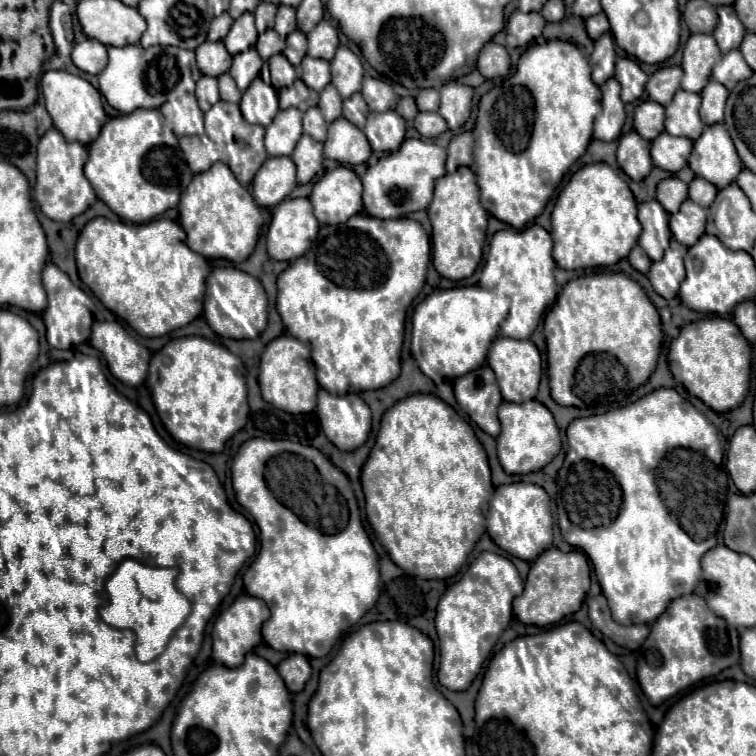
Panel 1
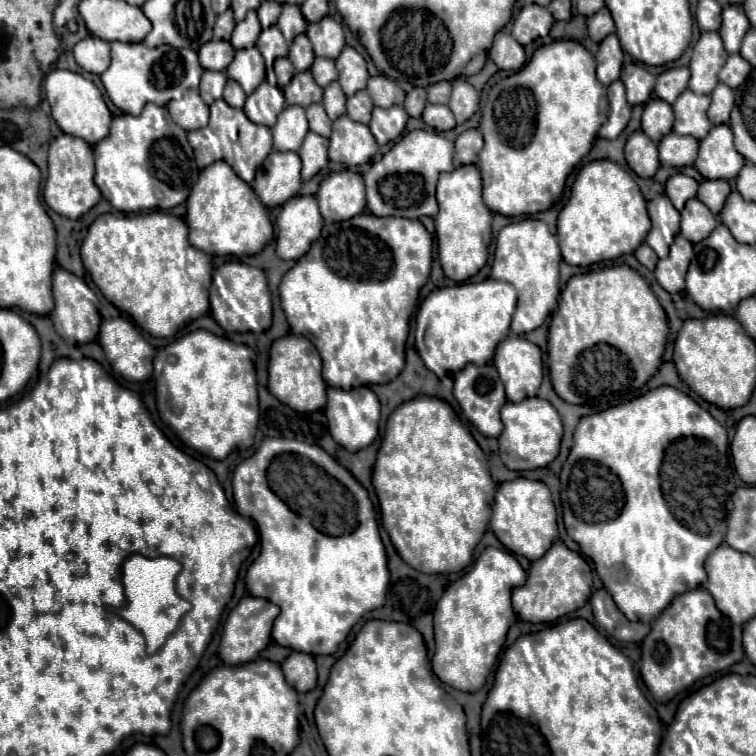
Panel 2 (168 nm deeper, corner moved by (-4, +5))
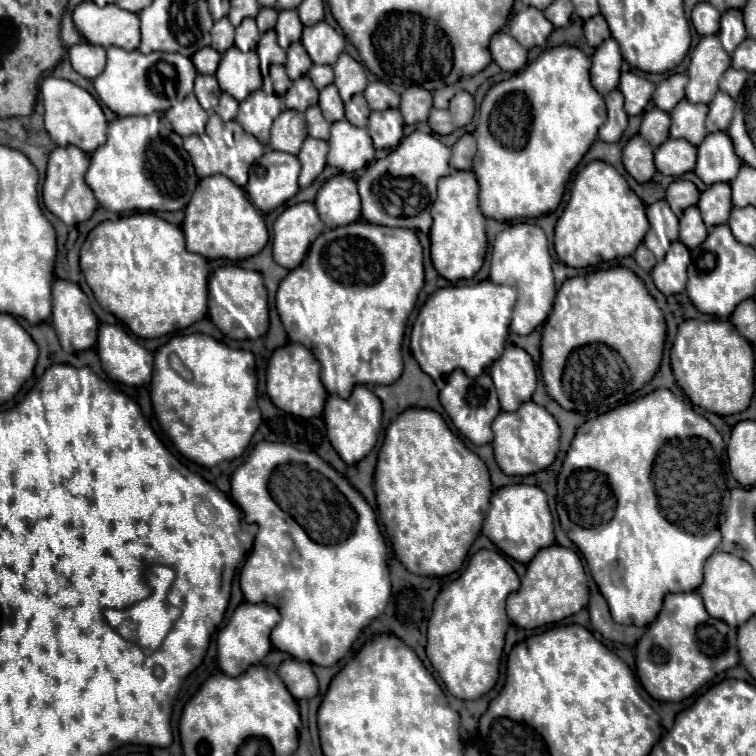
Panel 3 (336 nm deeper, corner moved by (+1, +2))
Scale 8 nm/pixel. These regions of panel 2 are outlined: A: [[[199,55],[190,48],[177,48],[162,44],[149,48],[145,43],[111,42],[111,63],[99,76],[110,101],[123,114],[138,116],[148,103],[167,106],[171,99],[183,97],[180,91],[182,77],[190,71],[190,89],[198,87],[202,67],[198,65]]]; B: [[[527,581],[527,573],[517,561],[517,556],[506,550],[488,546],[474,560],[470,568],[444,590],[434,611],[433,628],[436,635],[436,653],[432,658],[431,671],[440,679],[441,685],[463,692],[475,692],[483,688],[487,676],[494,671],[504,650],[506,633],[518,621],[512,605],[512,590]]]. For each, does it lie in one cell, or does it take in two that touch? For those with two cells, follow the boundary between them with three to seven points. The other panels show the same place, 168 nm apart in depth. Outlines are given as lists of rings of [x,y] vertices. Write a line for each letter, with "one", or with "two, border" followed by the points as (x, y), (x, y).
A: one
B: one

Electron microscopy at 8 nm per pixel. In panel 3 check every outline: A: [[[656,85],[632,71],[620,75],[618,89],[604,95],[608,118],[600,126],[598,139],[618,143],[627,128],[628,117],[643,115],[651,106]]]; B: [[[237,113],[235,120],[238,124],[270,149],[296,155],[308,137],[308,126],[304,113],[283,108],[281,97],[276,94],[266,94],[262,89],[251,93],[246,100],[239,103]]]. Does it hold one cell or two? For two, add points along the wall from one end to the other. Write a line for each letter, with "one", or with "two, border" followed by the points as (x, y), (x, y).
A: two, border (618, 88), (623, 96), (624, 111), (628, 116)
B: two, border (283, 108), (271, 124), (268, 145)

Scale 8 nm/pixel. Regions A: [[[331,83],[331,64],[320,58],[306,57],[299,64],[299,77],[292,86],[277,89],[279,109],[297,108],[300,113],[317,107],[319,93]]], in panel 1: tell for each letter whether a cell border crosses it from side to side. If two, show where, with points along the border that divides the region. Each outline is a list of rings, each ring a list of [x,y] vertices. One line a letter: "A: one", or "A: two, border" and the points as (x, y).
A: two, border (299, 77), (306, 85), (319, 92)

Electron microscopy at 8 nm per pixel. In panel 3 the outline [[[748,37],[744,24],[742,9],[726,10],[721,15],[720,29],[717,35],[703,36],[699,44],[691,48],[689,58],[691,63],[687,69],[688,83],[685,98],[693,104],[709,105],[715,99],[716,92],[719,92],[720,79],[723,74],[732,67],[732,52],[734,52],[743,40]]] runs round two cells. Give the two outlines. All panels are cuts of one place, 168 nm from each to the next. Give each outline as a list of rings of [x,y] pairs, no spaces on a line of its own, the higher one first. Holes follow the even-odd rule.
[[[742,9],[726,10],[721,15],[719,33],[716,35],[729,55],[732,55],[743,40],[748,37]]]
[[[716,35],[703,36],[699,44],[691,48],[689,58],[691,63],[687,69],[688,83],[685,92],[685,98],[693,104],[709,105],[715,99],[716,92],[719,92],[720,79],[723,74],[732,67],[732,55],[724,51],[723,46]]]

